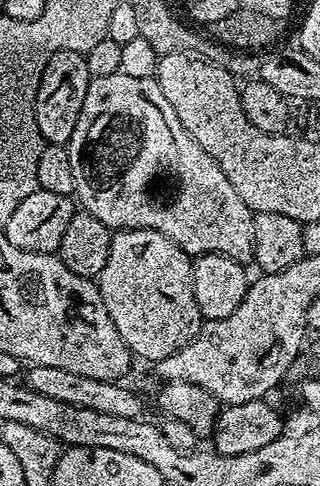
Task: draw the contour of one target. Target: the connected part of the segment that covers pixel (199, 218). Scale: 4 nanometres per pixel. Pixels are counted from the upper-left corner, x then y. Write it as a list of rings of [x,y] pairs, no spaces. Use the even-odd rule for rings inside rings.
[[[120,71],[105,77],[92,77],[90,86],[86,90],[86,102],[82,102],[82,114],[78,114],[78,126],[74,126],[74,134],[68,140],[66,147],[70,154],[70,166],[74,166],[75,199],[82,205],[83,211],[94,214],[94,218],[98,218],[109,230],[152,228],[156,232],[168,235],[182,251],[188,253],[192,258],[217,252],[241,262],[252,260],[252,243],[254,242],[254,226],[252,225],[254,213],[252,209],[246,206],[246,202],[242,202],[242,198],[238,198],[238,190],[234,190],[234,186],[230,186],[230,178],[226,178],[226,174],[222,174],[218,162],[214,162],[214,158],[210,158],[210,154],[206,154],[206,150],[202,150],[202,146],[198,146],[198,142],[194,142],[194,138],[186,130],[186,126],[182,126],[182,122],[178,122],[178,114],[174,114],[174,106],[170,106],[166,94],[162,94],[162,86],[158,86],[155,78],[132,78]],[[104,140],[108,140],[108,144],[128,144],[128,148],[132,148],[132,164],[124,164],[124,168],[120,168],[120,172],[124,172],[124,176],[120,176],[120,180],[112,180],[112,184],[116,184],[116,192],[100,192],[100,188],[104,188],[104,184],[100,184],[100,156],[96,156],[96,148],[100,148],[100,144],[104,144]]]

